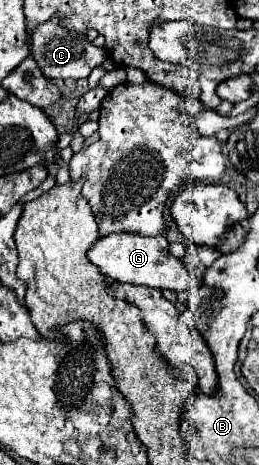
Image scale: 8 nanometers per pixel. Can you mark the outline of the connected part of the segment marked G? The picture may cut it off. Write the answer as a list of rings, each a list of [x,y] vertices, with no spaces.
[[[116,232],[112,236],[102,236],[88,250],[88,260],[94,262],[94,266],[114,282],[128,282],[158,290],[181,292],[187,290],[194,280],[181,260],[168,252],[168,240],[162,234],[140,236],[136,232]]]

